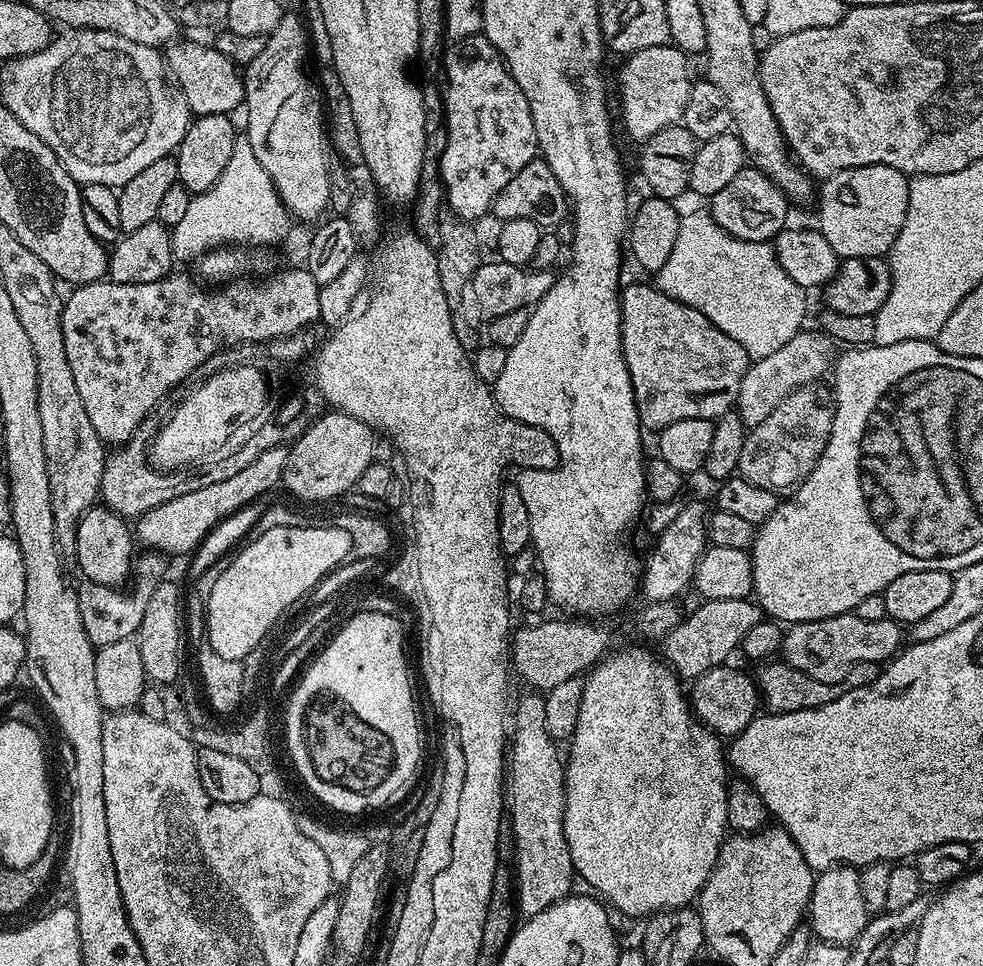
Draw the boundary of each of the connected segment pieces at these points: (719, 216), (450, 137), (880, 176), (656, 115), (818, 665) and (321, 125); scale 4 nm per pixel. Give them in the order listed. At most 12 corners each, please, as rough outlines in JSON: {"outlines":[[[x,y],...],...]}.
{"outlines":[[[745,166],[710,197],[728,236],[772,242],[789,223],[790,201]],[[482,34],[449,43],[439,166],[453,217],[489,215],[537,159],[534,118]],[[905,173],[827,177],[815,223],[846,260],[888,253],[906,222]],[[671,43],[620,68],[620,116],[643,142],[683,121],[694,83]],[[855,611],[791,625],[783,663],[844,684],[862,662],[883,665],[901,625]],[[286,14],[243,69],[246,135],[293,217],[332,180],[310,35]]]}

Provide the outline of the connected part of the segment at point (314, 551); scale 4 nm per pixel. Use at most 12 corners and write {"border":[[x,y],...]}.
{"border":[[286,522],[227,561],[206,640],[246,661],[264,628],[324,568],[345,532]]}

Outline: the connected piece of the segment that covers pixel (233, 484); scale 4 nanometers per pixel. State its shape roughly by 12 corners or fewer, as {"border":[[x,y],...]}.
{"border":[[288,448],[258,452],[226,481],[151,508],[134,536],[195,553],[209,532],[280,488]]}

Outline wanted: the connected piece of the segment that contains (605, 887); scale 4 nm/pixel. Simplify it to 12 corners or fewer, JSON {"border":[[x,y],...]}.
{"border":[[638,648],[587,673],[564,766],[575,874],[691,905],[730,765]]}

